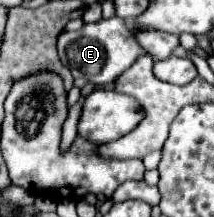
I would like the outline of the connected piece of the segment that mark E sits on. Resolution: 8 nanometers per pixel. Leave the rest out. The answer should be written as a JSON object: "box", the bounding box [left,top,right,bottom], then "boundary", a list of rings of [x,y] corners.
{"box":[56,17,146,85],"boundary":[[[118,17],[100,19],[98,23],[84,23],[78,31],[64,31],[56,41],[56,49],[62,65],[68,67],[74,77],[86,77],[92,85],[112,83],[134,63],[134,59],[146,53],[134,39],[130,27]]]}

